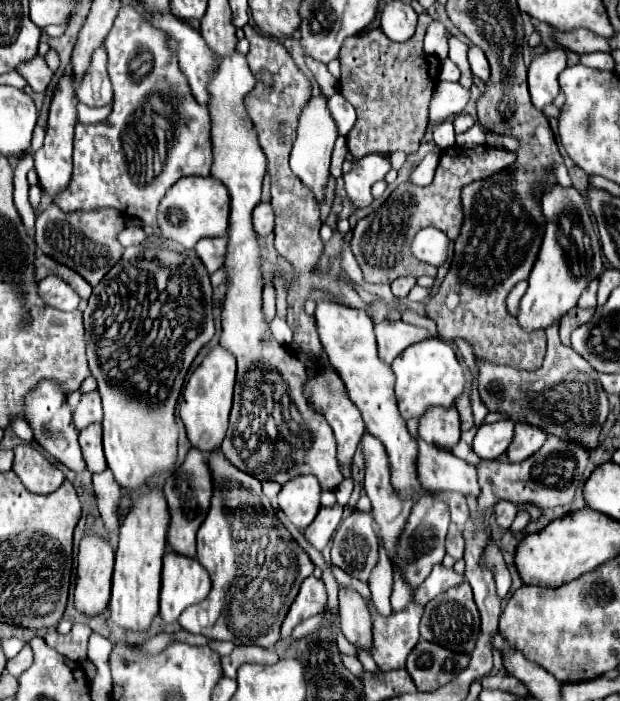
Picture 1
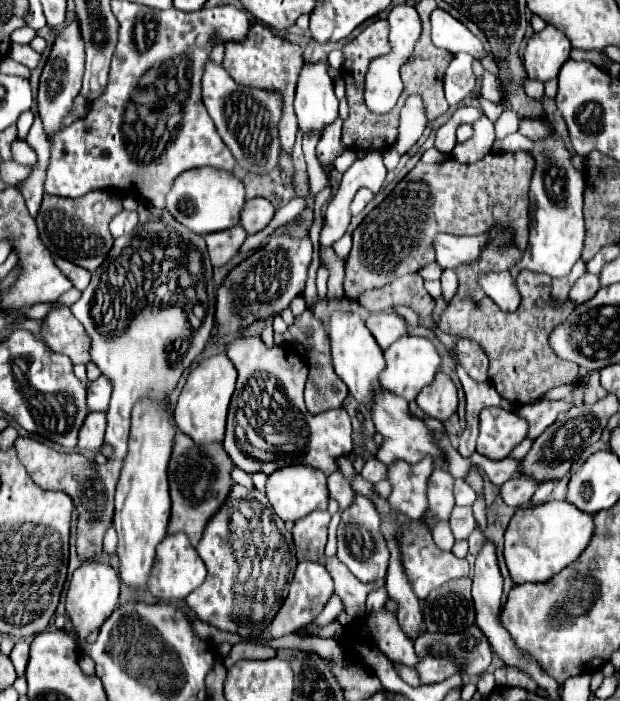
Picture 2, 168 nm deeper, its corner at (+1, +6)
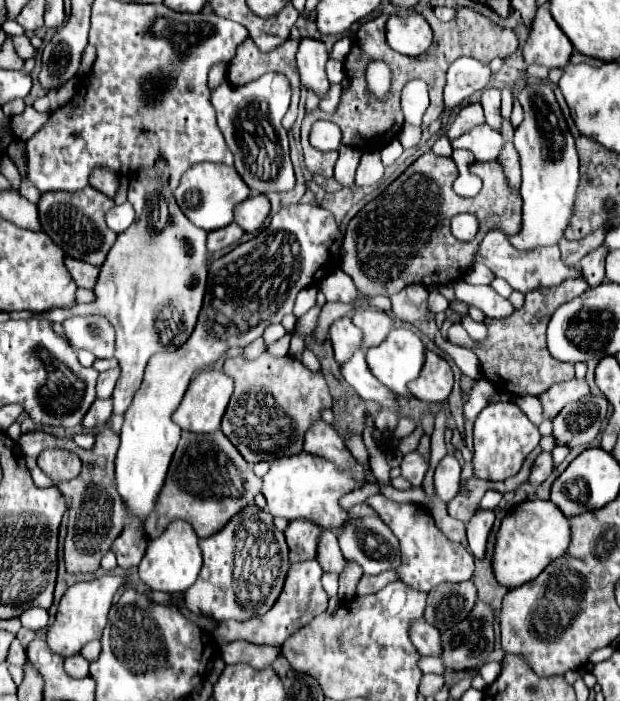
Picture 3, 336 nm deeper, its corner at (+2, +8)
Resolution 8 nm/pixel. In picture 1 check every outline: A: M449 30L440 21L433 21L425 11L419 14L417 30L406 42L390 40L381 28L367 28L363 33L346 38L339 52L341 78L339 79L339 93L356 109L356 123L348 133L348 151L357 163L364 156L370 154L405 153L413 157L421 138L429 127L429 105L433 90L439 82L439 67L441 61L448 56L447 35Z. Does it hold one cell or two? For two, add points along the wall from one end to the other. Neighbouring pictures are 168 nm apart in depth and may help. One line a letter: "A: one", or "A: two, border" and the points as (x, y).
A: two, border (433, 21), (425, 30), (422, 47), (440, 61)

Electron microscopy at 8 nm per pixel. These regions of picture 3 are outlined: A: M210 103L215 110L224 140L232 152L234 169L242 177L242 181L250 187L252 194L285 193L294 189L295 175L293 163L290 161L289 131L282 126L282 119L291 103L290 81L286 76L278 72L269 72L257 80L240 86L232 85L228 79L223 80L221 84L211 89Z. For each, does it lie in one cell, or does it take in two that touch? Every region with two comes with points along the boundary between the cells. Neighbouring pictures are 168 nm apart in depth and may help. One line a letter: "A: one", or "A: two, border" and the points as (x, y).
A: one

